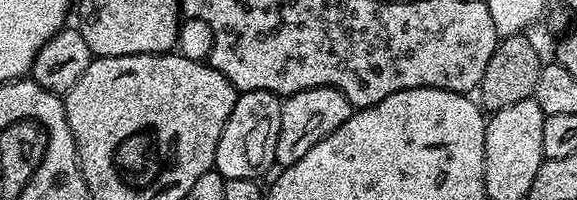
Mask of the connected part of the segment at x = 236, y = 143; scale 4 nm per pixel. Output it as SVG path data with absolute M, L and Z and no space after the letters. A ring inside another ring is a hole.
M247 91L240 93L235 102L227 124L220 135L213 159L214 171L226 180L231 178L258 179L260 175L276 161L275 146L278 144L279 127L282 125L282 99L271 91Z

